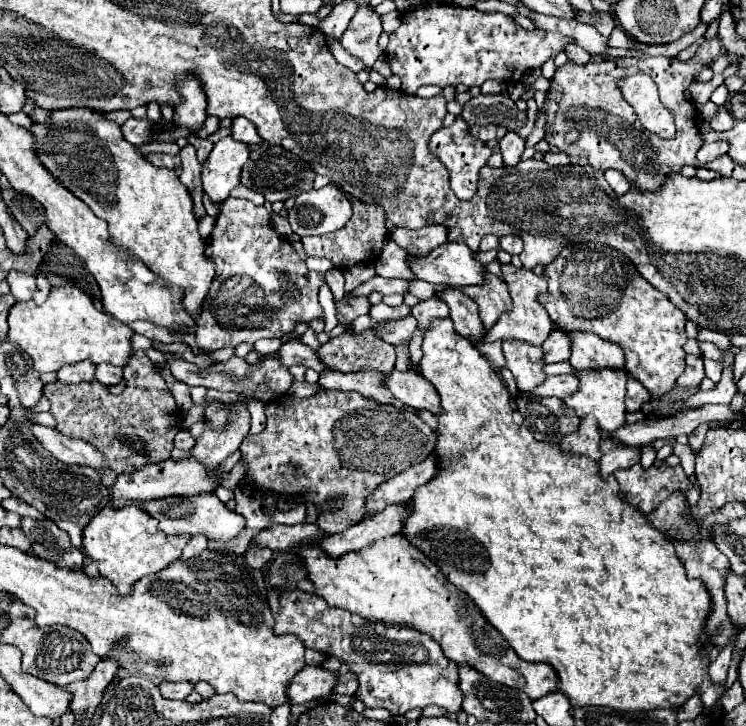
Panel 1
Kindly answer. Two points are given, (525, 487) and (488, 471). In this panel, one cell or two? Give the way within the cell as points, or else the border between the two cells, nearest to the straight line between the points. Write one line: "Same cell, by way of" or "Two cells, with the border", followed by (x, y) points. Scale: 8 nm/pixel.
Same cell, by way of (521, 483)

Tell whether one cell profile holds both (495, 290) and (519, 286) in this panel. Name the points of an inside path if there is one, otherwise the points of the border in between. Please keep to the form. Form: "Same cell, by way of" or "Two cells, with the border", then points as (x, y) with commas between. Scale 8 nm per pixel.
Two cells, with the border (487, 329), (495, 326), (497, 319), (512, 307), (508, 285), (502, 278)

